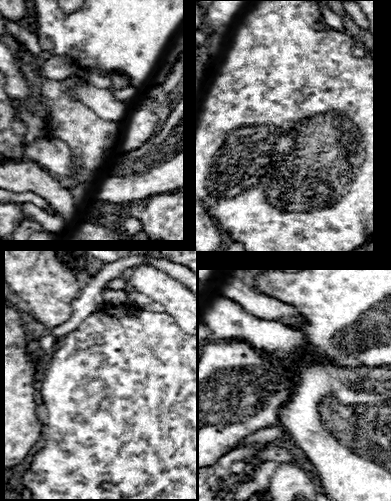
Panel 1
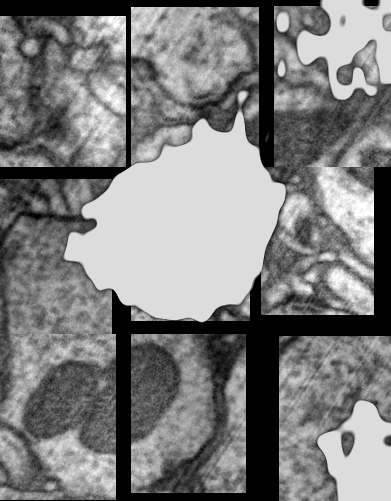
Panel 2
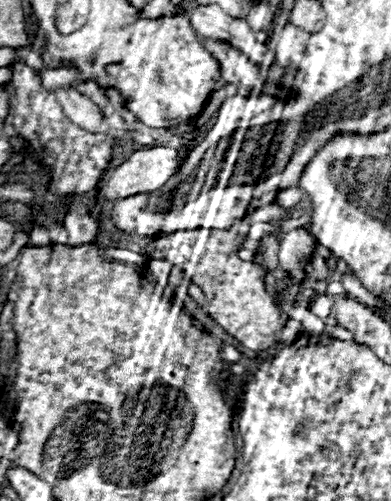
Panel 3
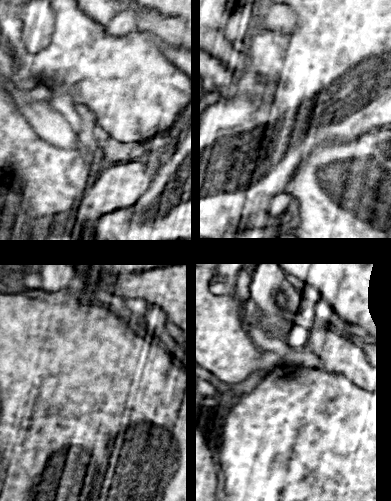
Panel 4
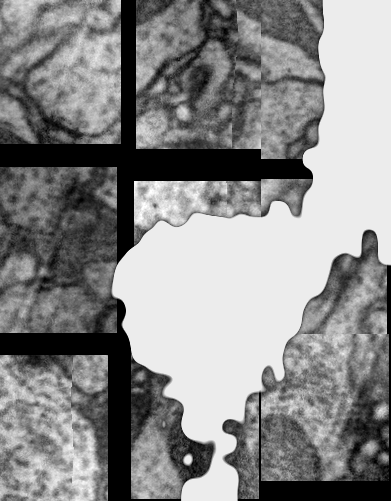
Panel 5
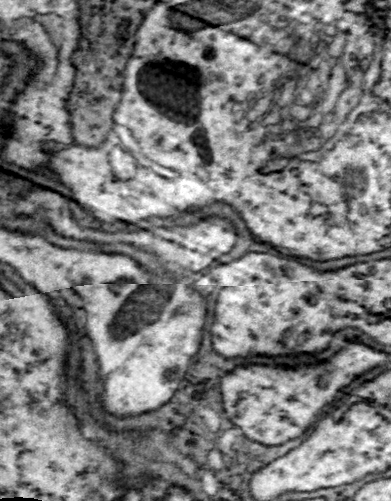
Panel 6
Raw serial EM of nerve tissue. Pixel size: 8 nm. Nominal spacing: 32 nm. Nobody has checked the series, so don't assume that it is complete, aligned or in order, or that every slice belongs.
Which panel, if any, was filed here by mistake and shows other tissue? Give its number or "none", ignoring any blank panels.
6

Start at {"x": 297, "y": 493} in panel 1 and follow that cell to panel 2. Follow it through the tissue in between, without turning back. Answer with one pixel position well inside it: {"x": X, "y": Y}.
{"x": 298, "y": 212}

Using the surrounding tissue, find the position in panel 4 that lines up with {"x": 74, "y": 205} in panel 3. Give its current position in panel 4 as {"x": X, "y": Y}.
{"x": 52, "y": 225}

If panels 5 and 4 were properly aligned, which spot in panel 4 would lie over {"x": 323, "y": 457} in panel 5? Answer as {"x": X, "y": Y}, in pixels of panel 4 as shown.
{"x": 25, "y": 485}

